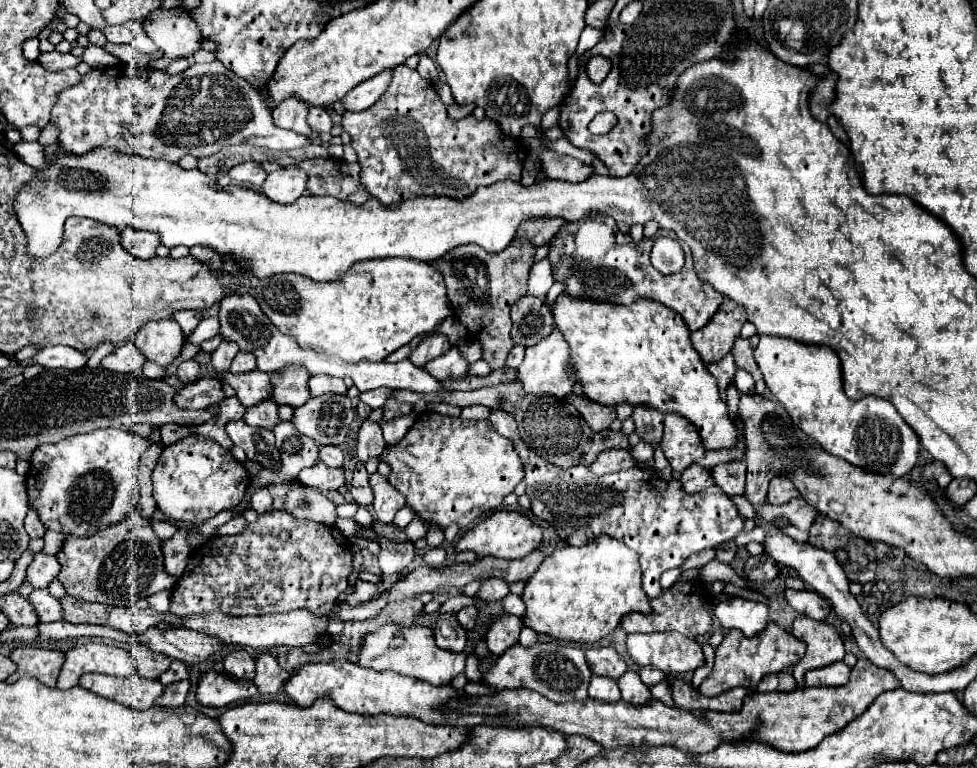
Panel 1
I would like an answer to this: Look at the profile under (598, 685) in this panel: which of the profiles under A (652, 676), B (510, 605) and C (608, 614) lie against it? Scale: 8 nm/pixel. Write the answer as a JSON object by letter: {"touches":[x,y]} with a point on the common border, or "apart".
{"A":"apart","B":"apart","C":"apart"}

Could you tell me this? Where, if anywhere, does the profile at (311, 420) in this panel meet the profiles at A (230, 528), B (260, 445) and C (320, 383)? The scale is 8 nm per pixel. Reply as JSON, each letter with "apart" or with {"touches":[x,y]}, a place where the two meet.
{"A":"apart","B":"apart","C":{"touches":[329,394]}}

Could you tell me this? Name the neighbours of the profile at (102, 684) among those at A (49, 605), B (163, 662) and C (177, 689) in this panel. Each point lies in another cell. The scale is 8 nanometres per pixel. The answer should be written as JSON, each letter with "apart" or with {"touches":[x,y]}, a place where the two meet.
{"A":"apart","B":{"touches":[146,678]},"C":{"touches":[160,695]}}

